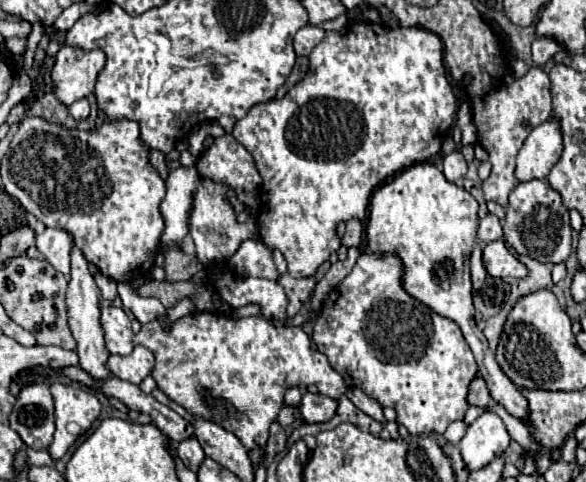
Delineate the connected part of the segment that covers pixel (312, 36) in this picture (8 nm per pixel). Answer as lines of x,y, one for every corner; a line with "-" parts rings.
305,25
303,29
297,31
297,35
293,37
293,47
297,55
309,55
313,51
313,47
317,43
321,43
325,31
317,25

